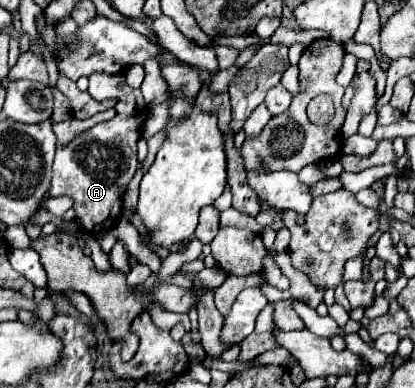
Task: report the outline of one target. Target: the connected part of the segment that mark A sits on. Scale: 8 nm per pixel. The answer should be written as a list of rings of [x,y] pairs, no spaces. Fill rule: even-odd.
[[[58,74],[58,90],[69,98],[72,114],[78,119],[88,119],[96,114],[96,100],[104,100],[97,102],[98,112],[114,107],[116,110],[116,116],[110,122],[96,124],[94,128],[82,132],[68,146],[58,146],[56,160],[52,166],[54,176],[52,176],[50,196],[52,198],[64,196],[64,194],[70,196],[74,200],[76,222],[88,234],[100,234],[108,220],[114,222],[120,218],[122,194],[138,168],[136,142],[140,138],[142,124],[146,122],[148,108],[146,108],[146,102],[140,90],[130,88],[124,82],[124,74],[114,74],[114,76],[112,74],[92,74],[90,88],[88,88],[90,95],[87,91],[78,90],[76,82],[68,80],[64,74]],[[91,96],[94,96],[96,100]],[[130,96],[132,96],[132,106],[130,106]],[[108,100],[116,100],[116,102],[110,106]]]

